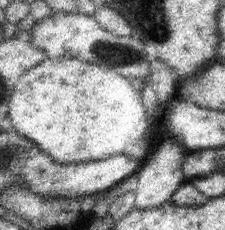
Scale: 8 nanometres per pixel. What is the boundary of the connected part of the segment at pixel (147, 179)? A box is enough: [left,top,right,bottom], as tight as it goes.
[136,137,188,208]

